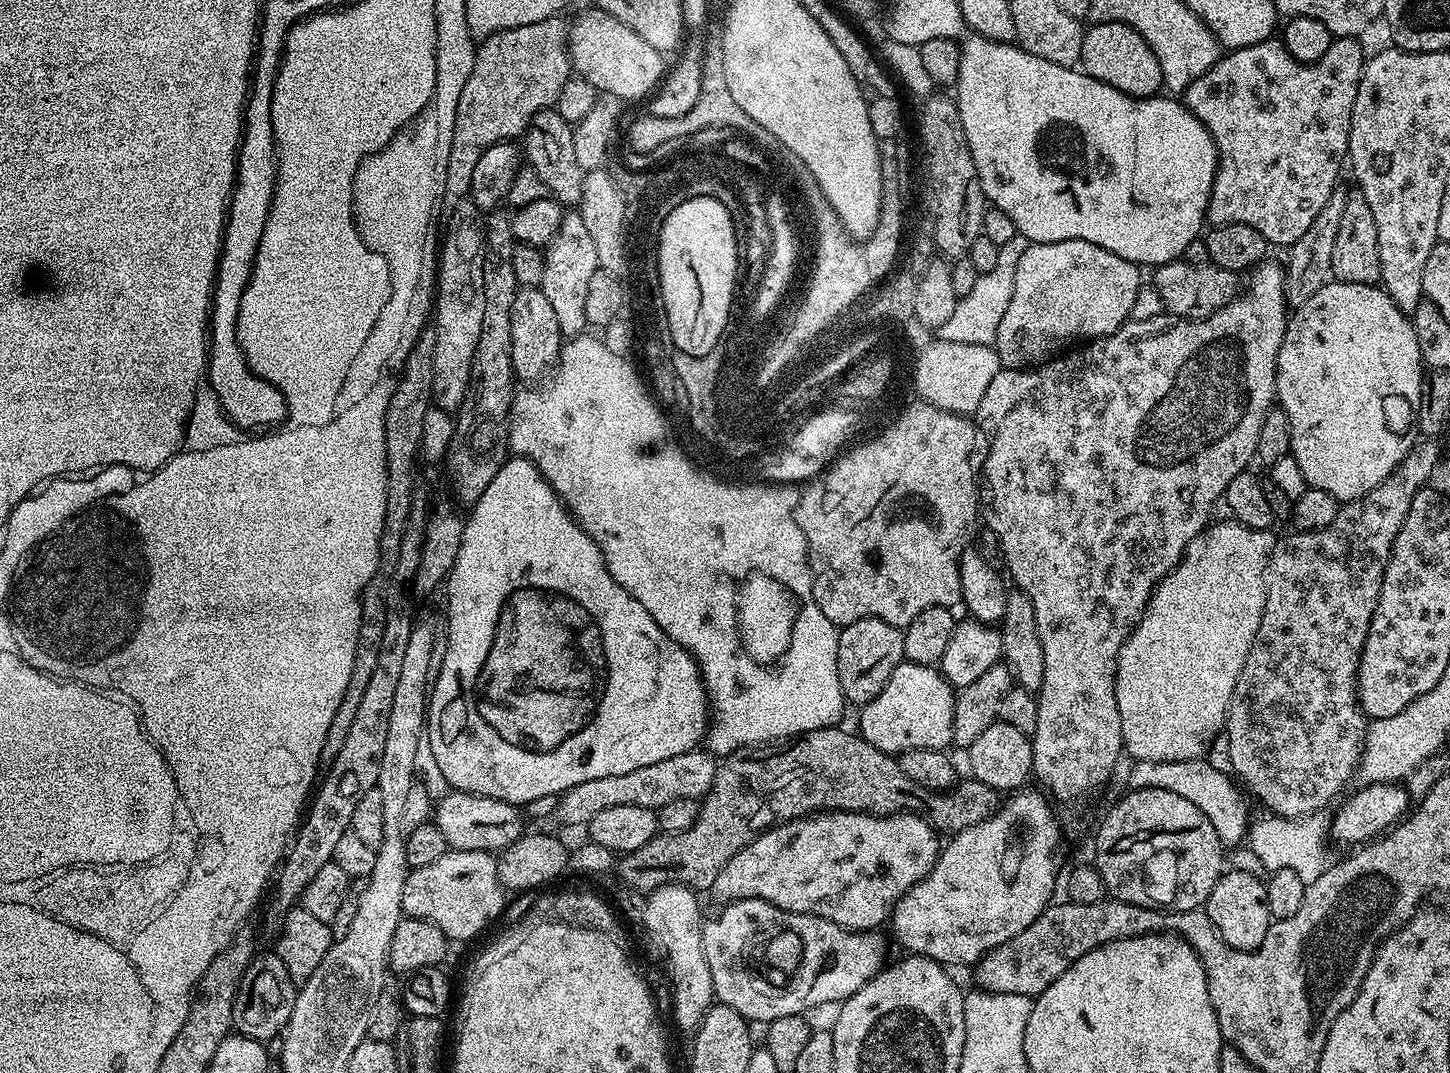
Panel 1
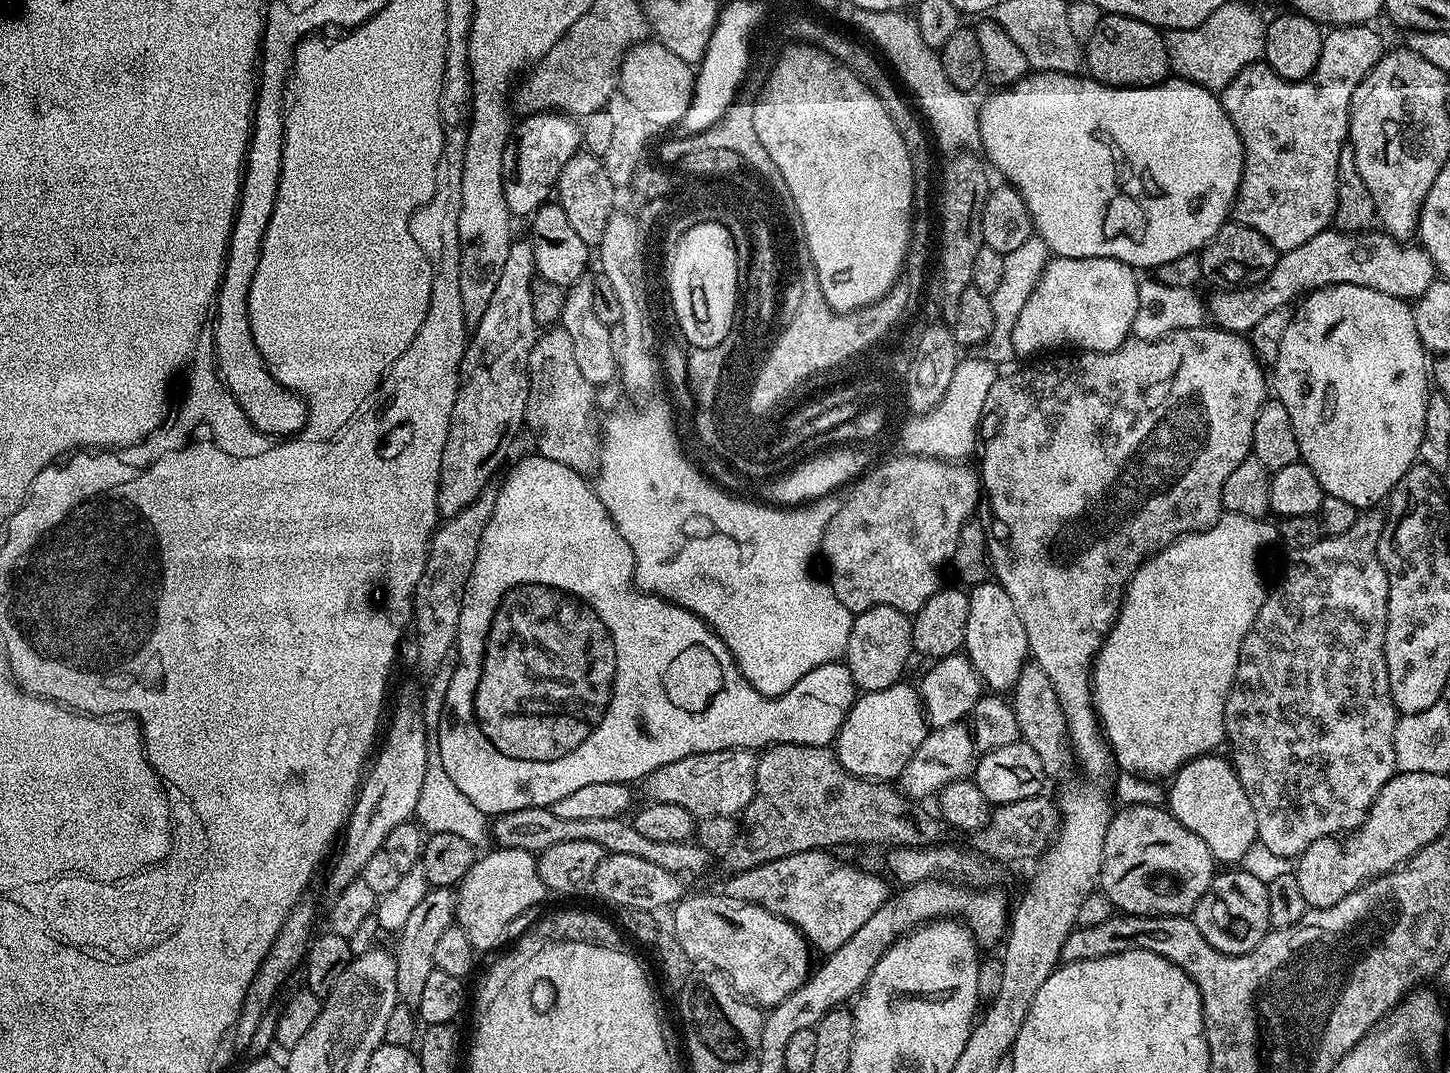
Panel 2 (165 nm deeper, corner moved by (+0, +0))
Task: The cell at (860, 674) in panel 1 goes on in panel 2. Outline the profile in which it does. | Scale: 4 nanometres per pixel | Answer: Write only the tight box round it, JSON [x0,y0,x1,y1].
[846,606,914,693]

